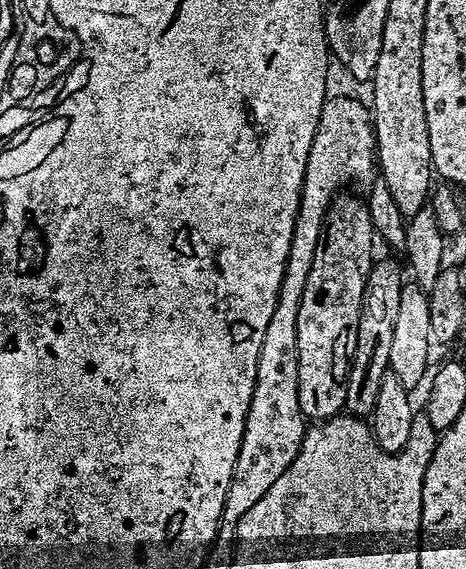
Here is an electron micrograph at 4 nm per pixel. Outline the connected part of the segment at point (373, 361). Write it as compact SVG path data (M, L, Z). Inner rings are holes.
M376 259L367 275L361 298L361 314L357 322L357 342L353 350L351 369L347 375L346 411L352 416L370 417L373 406L377 406L377 389L381 386L381 378L385 378L389 370L389 350L393 343L393 329L397 323L401 294L405 287L404 269L401 264L400 268L395 260Z

